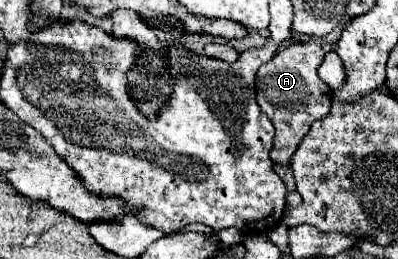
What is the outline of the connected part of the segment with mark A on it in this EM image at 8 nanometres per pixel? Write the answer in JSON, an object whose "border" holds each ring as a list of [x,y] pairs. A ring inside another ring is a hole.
{"border":[[[316,42],[290,44],[278,50],[268,64],[262,64],[256,72],[256,102],[262,112],[272,120],[276,134],[270,150],[270,160],[280,166],[288,166],[298,144],[308,134],[312,122],[324,118],[330,112],[332,90],[318,78],[318,66],[324,60],[324,50]]]}

